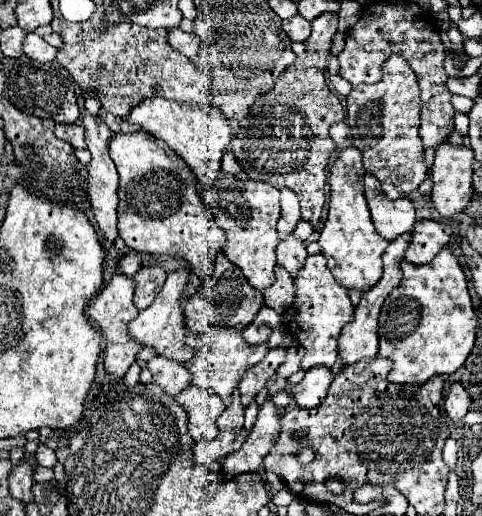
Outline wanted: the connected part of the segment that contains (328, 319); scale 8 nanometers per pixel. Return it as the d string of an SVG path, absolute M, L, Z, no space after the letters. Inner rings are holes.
M310 255L306 259L306 265L302 267L300 277L294 279L294 287L296 287L296 297L292 307L284 313L282 325L304 347L300 369L308 371L310 367L316 367L316 365L330 369L338 357L336 343L340 337L340 329L354 319L354 307L348 299L348 289L338 285L336 279L330 275L324 255Z

